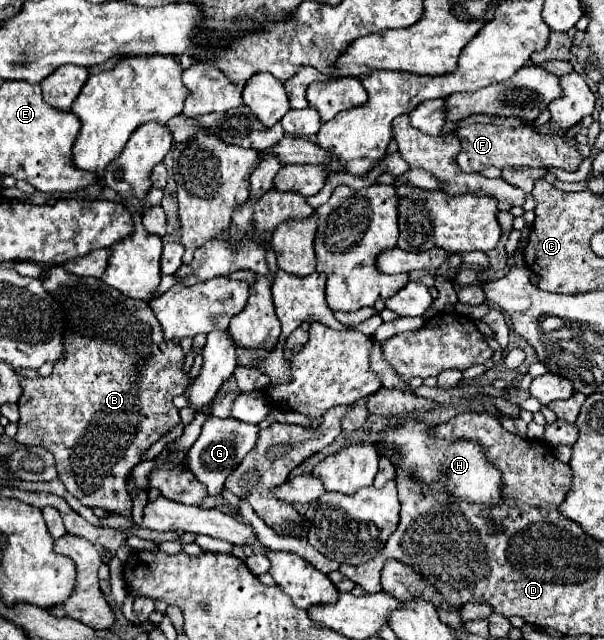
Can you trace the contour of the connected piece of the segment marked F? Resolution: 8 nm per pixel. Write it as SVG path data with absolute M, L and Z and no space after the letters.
M469 124L459 130L461 152L457 156L457 164L463 172L481 172L483 168L497 166L529 166L529 168L561 168L567 172L575 172L581 164L575 142L569 142L561 134L539 134L533 126L521 128L503 128L493 124Z

